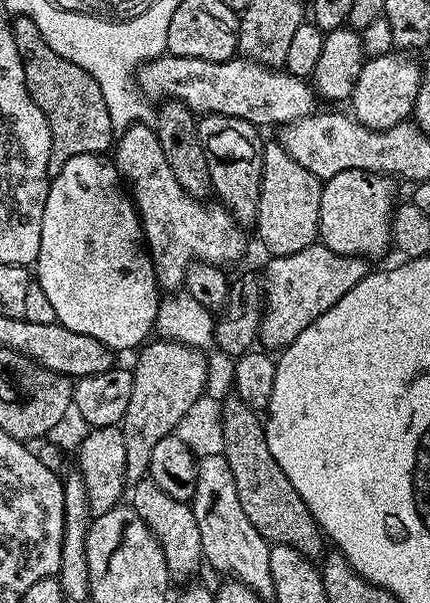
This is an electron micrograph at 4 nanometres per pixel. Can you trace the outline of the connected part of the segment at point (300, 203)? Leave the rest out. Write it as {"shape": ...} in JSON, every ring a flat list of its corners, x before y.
{"shape":[[278,142,264,143,261,151,263,181,253,228,259,231,260,242,271,251,272,257,292,256,297,254,297,250,305,250,319,240,324,181,305,170,301,162,295,162]]}

